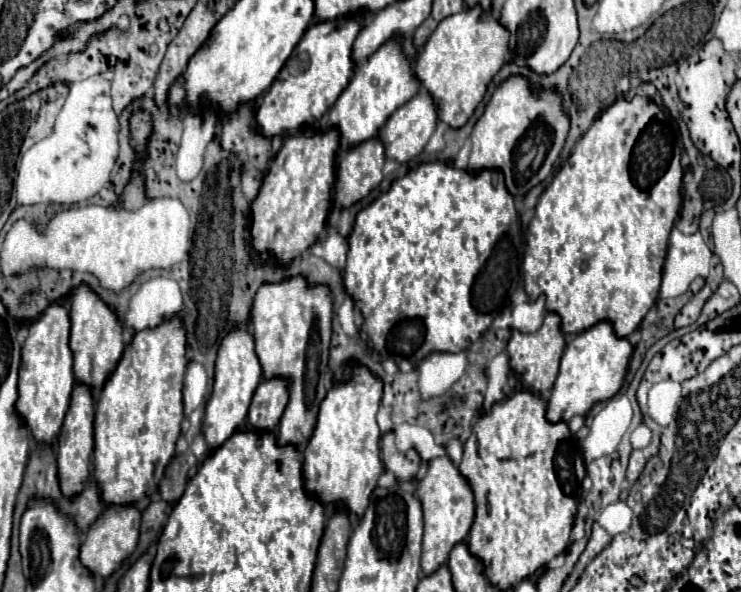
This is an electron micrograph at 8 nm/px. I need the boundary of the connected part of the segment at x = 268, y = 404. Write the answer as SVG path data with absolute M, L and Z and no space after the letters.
M262 379L248 411L248 429L274 431L288 403L288 383L284 379Z

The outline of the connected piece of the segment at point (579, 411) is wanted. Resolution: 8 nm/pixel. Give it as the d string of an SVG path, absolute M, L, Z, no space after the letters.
M602 321L592 329L576 335L564 349L560 361L558 379L550 391L546 419L552 423L568 423L576 415L586 415L596 403L612 399L622 387L622 379L628 371L628 363L632 357L632 345L628 339L618 339L610 323Z

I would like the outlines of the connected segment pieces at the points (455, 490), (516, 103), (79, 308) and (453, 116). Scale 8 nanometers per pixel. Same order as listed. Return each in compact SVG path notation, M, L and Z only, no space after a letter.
M448 457L434 459L424 477L418 481L418 499L424 511L424 541L422 541L422 571L424 575L432 575L440 569L454 545L464 543L474 519L474 495L468 481L460 475L460 471L452 465Z
M514 75L496 89L484 115L474 125L468 171L478 175L484 169L500 169L508 193L522 199L532 187L550 175L564 147L568 127L570 123L562 111L558 93L550 91L544 95L532 95L528 81Z
M80 285L70 295L70 349L74 353L74 379L90 387L92 395L98 395L108 381L108 375L116 371L116 363L124 353L122 345L122 323L110 307L106 307L96 293L86 285Z
M474 7L446 17L426 41L414 67L416 79L434 99L438 121L452 129L462 129L474 115L478 103L484 99L492 77L506 63L506 53L508 31L494 15Z

